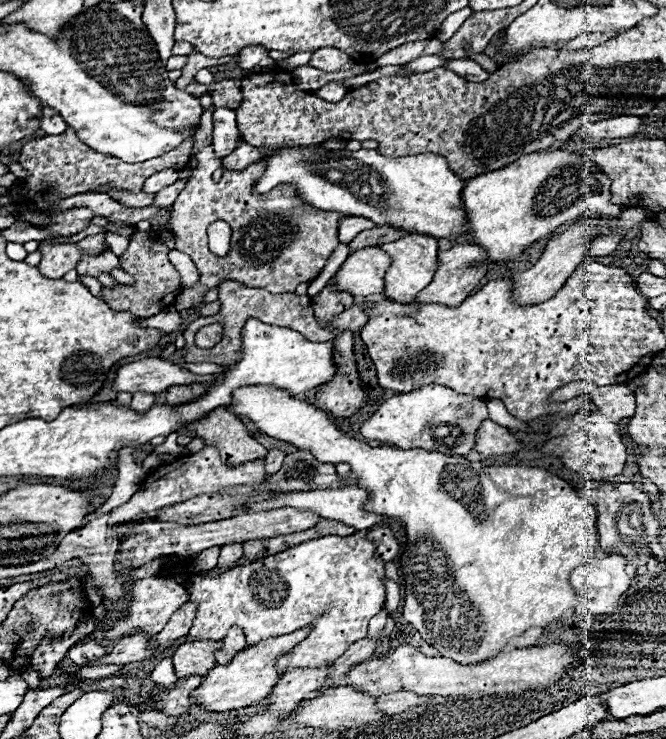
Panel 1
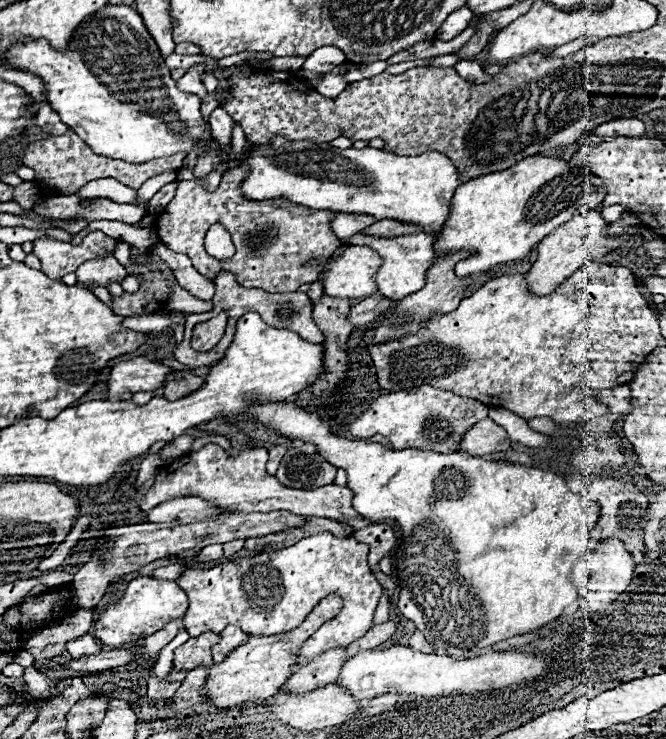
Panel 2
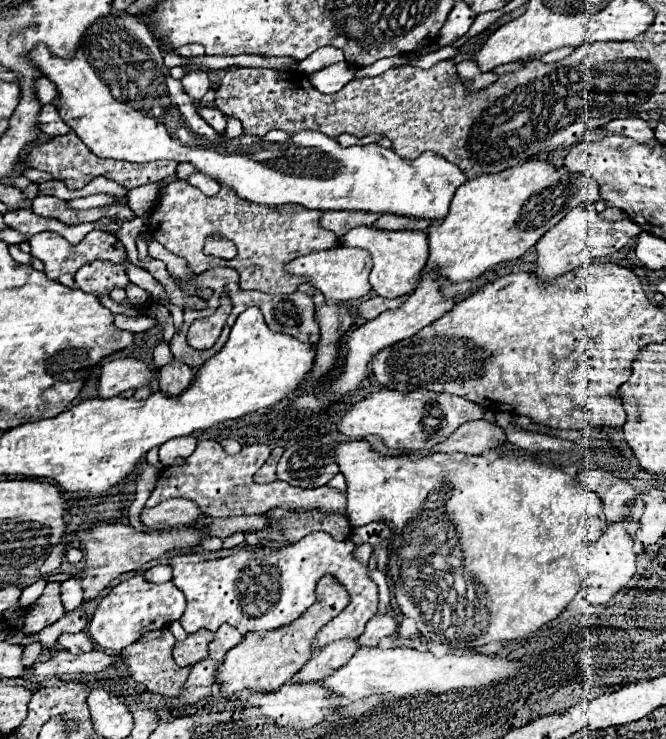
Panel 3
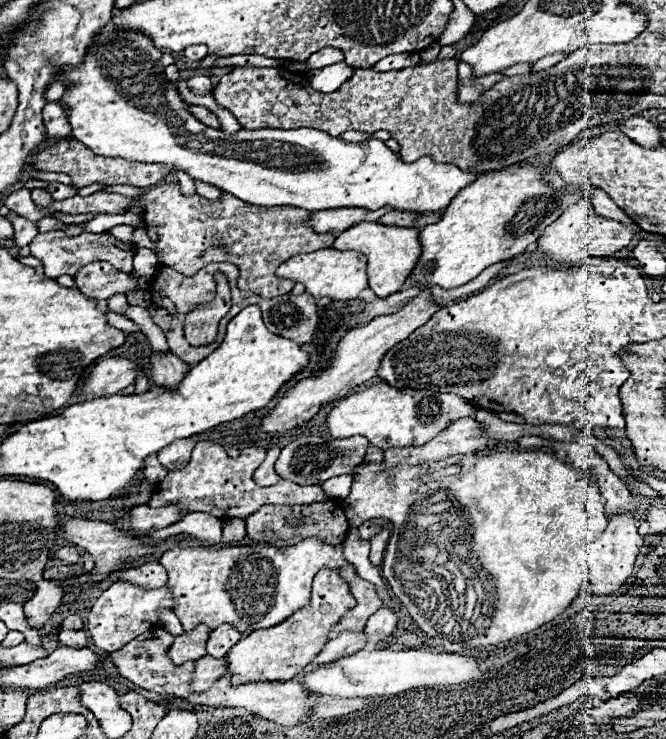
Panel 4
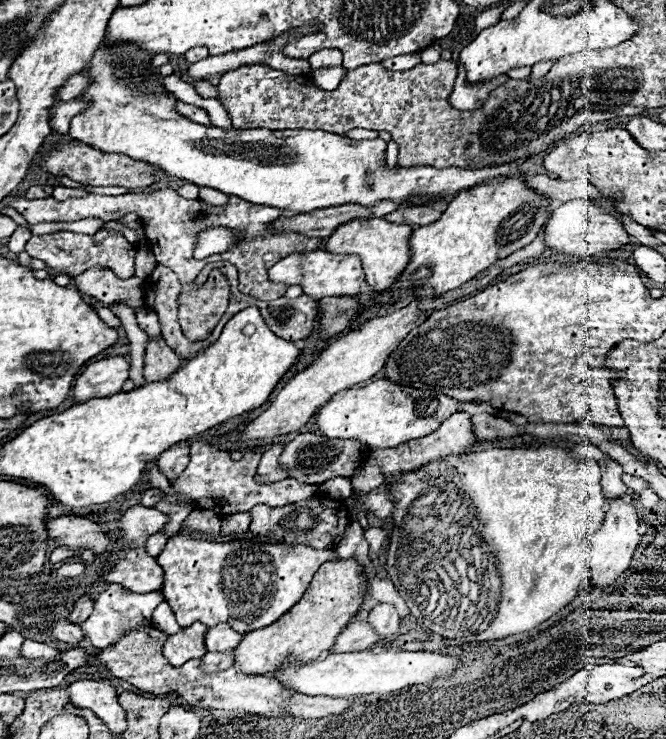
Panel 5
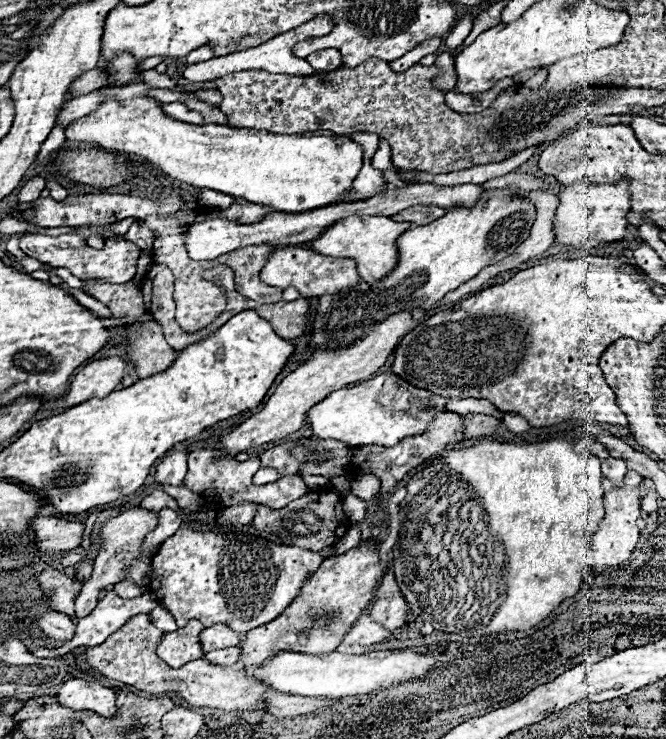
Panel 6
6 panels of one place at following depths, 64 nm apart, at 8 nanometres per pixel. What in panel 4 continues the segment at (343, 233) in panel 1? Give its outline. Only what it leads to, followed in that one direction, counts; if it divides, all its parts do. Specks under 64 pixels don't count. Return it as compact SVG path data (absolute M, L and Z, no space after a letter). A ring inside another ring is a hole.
M382 206L378 210L362 210L362 208L334 208L334 210L318 210L310 214L310 228L314 228L314 232L326 232L326 234L340 234L346 228L358 224L358 222L374 222L380 216L384 216L386 212L392 212L390 206Z

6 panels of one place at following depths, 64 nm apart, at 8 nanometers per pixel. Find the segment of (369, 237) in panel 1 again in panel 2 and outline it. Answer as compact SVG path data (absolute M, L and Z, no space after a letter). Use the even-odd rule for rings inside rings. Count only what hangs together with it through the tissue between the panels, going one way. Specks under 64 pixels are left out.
M378 220L374 222L370 228L364 230L364 234L372 234L372 236L402 236L402 234L418 234L424 228L418 224L408 224L408 222L400 222L400 220Z

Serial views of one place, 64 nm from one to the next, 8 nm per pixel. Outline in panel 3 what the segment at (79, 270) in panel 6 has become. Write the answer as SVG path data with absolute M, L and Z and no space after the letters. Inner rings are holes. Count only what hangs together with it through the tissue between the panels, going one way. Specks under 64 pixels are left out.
M92 230L84 236L82 242L78 242L76 246L70 244L66 238L62 238L60 234L56 232L40 232L36 236L30 238L30 254L38 260L44 262L44 272L48 278L54 278L58 280L62 274L74 274L78 268L82 268L84 264L88 262L94 262L94 260L110 260L114 264L120 264L124 266L128 262L128 256L126 256L126 250L122 246L122 242L114 236L114 234L108 234L108 232L100 232L100 230Z

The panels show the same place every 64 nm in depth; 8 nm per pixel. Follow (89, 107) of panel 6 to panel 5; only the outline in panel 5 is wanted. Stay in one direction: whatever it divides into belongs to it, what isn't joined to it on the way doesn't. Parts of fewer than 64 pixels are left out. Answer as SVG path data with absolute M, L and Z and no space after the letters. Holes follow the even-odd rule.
M72 100L72 102L58 102L54 106L54 110L50 112L50 126L54 132L66 134L68 132L68 124L72 120L72 116L82 114L82 108L86 108L86 100Z

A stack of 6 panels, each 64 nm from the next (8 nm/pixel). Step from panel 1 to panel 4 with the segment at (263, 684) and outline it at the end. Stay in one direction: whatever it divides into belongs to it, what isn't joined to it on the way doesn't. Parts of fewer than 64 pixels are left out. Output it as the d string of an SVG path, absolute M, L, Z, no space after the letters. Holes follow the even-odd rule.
M322 568L314 576L312 584L314 592L310 596L310 604L294 612L282 624L274 628L254 630L246 638L242 638L236 646L228 652L228 672L232 672L232 682L264 682L264 680L290 680L292 676L300 674L300 670L322 652L326 642L330 640L328 634L338 624L338 620L354 608L356 600L350 592L350 584L340 576L336 568Z

